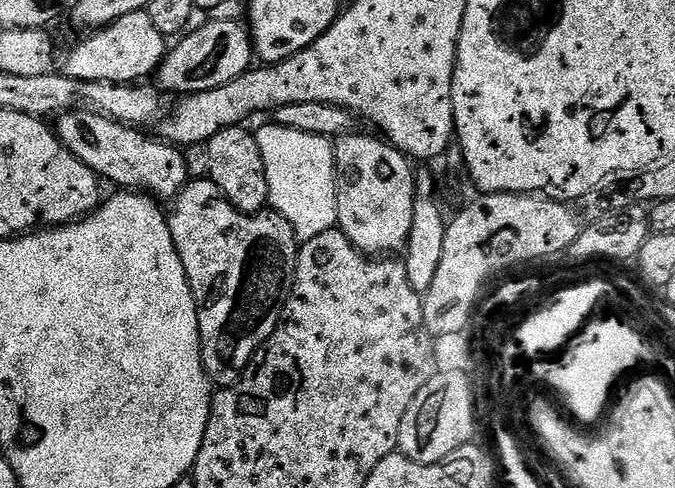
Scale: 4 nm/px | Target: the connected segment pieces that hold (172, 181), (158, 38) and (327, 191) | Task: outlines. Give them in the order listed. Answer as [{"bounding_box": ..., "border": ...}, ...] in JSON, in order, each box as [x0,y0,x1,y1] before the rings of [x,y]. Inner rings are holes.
[{"bounding_box":[54,112,190,202],"border":[[[65,112],[55,121],[54,131],[74,158],[90,166],[97,177],[117,184],[117,189],[139,190],[157,201],[168,202],[183,190],[190,179],[185,153],[177,145],[159,138],[151,140],[140,133],[143,131],[139,127],[119,124],[100,112]]]},{"bounding_box":[67,10,166,84],"border":[[[147,10],[126,14],[107,28],[93,31],[68,56],[67,75],[75,80],[92,80],[95,84],[130,84],[153,75],[166,55],[166,37],[150,22]]]},{"bounding_box":[256,122,337,241],"border":[[[268,122],[264,129],[256,132],[258,150],[262,150],[262,166],[266,166],[266,182],[270,185],[268,202],[271,211],[277,212],[294,230],[297,241],[318,238],[318,234],[326,234],[337,227],[336,222],[336,150],[333,141],[302,134],[302,130],[290,130]]]}]

